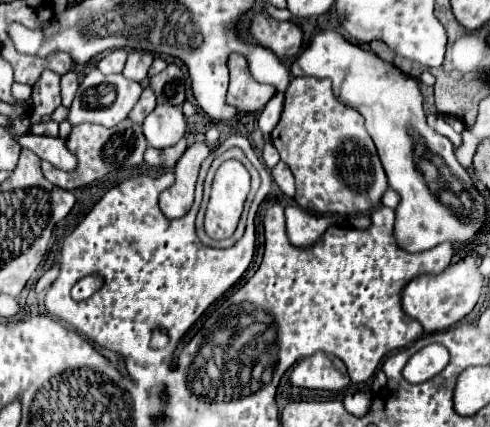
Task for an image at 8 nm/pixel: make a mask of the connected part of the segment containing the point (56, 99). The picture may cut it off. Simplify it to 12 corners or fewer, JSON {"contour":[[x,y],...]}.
{"contour":[[59,75],[33,85],[29,131],[61,105]]}

